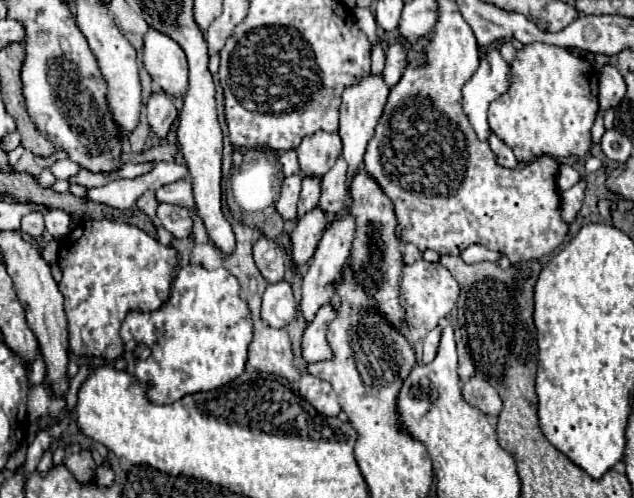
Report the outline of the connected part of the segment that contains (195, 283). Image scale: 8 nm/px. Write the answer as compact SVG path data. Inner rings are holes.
M188 264L180 268L170 300L154 312L128 312L126 320L122 322L120 336L124 342L124 360L128 362L126 372L130 372L140 384L146 384L146 396L150 402L172 404L186 394L220 388L244 372L248 344L252 340L252 320L246 302L240 298L240 284L226 268L206 270L204 266ZM138 342L150 346L152 354L148 360L140 362L132 356Z

